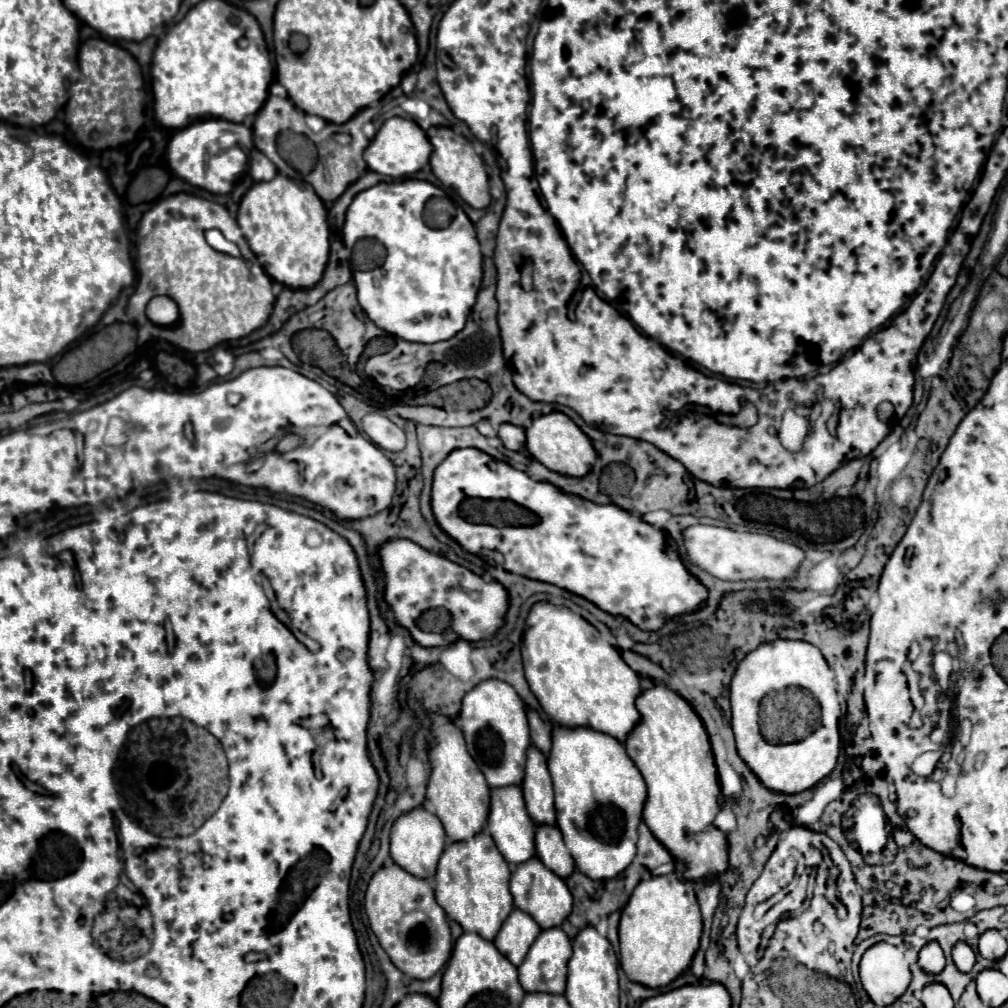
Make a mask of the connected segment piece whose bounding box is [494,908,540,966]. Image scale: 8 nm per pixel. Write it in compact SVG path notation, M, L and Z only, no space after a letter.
M514 908L512 914L504 920L494 944L498 952L504 954L514 966L520 966L538 934L540 926L532 920L532 916Z

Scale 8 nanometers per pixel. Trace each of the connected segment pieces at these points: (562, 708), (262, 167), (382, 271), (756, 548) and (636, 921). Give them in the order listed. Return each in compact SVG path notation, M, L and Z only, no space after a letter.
M540 602L530 610L522 638L522 662L534 696L554 724L592 728L620 742L638 726L640 712L634 702L642 694L640 678L592 624L566 606Z
M258 150L250 152L250 176L254 178L254 182L266 182L272 180L278 174L276 166Z
M406 178L402 182L380 182L360 192L352 200L341 230L344 246L348 250L352 250L360 238L374 238L382 242L388 252L380 268L374 268L368 272L354 272L358 302L368 314L368 318L378 328L402 340L422 342L422 344L450 340L454 334L458 334L464 328L482 282L483 255L474 232L474 224L470 222L470 218L463 210L458 209L448 228L442 228L442 230L428 228L422 220L422 210L426 200L432 196L444 196L444 190L430 182L414 180L414 178Z
M698 524L684 530L684 540L690 560L720 580L792 580L804 560L800 546L756 532Z
M678 874L652 876L642 880L630 896L620 918L620 964L626 976L646 988L668 986L680 976L698 952L702 936L702 916L694 886L678 880Z

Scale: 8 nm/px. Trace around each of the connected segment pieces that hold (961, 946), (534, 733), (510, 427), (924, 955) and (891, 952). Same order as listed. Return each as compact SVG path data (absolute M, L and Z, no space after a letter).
M958 942L952 950L952 962L960 972L970 972L974 966L974 950L966 942Z
M528 710L528 722L532 744L536 744L536 748L540 748L540 752L548 756L548 748L552 748L552 726L542 722L536 710Z
M502 424L498 428L498 436L500 440L504 442L504 446L508 450L516 450L516 452L522 452L524 446L526 446L526 434L520 426L514 426L514 424Z
M928 942L918 952L918 966L926 974L940 974L944 970L944 954L942 954L942 948L936 942Z
M886 942L874 944L860 960L860 982L876 1006L890 1006L910 984L904 954Z

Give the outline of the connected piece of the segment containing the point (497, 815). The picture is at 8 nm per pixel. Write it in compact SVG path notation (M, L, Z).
M506 786L506 788L494 788L492 790L492 802L490 802L490 816L488 816L488 828L486 832L492 836L496 842L500 854L504 856L506 862L510 864L522 864L528 860L528 856L534 856L534 830L536 824L530 820L526 806L524 806L524 796L518 786Z

